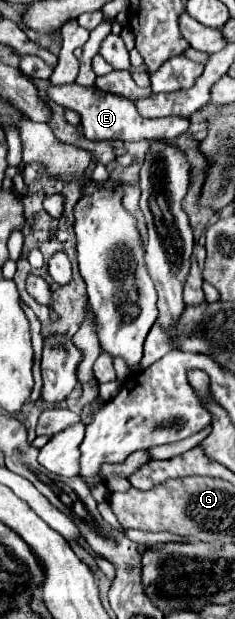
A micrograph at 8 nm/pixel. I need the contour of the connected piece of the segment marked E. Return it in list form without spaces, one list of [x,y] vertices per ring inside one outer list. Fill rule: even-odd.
[[[33,80],[35,86],[43,88],[49,99],[63,106],[65,109],[75,110],[83,116],[83,130],[85,138],[91,142],[137,142],[137,140],[153,140],[153,138],[177,138],[187,132],[189,120],[183,120],[179,116],[167,116],[167,118],[141,118],[139,112],[135,112],[135,104],[131,100],[103,92],[95,86],[85,88],[79,84],[65,84],[65,86],[51,86],[47,80]]]

